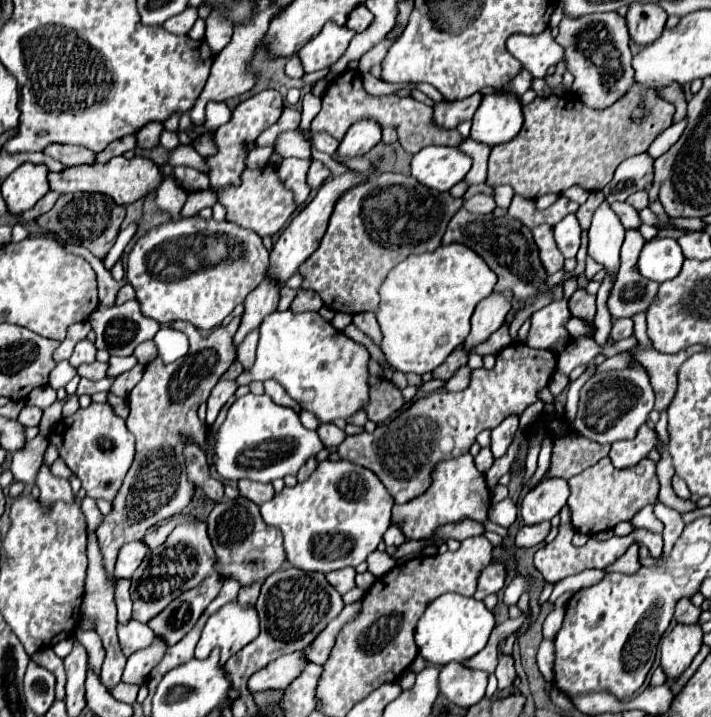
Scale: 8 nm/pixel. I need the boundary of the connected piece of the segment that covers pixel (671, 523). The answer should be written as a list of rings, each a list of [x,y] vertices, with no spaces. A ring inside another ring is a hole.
[[[661,501],[655,503],[655,517],[665,523],[665,531],[663,531],[665,545],[663,545],[663,553],[661,553],[661,559],[665,559],[671,553],[671,549],[673,549],[675,541],[679,539],[679,535],[681,535],[681,531],[683,531],[685,525],[681,521],[681,515],[677,511],[669,509],[667,505],[663,505]]]

